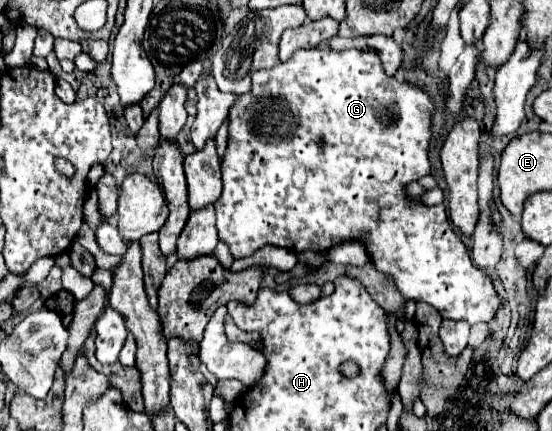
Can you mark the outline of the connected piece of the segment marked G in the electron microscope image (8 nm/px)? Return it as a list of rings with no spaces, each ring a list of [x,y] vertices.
[[[327,46],[311,48],[311,50],[299,50],[289,62],[281,62],[273,66],[271,70],[257,70],[253,74],[253,88],[251,92],[243,94],[237,98],[237,102],[231,106],[229,112],[229,140],[227,140],[227,150],[221,162],[221,174],[223,174],[223,194],[215,202],[217,210],[217,230],[219,230],[219,240],[227,242],[231,246],[231,254],[235,258],[249,256],[253,250],[271,244],[271,246],[281,246],[293,252],[327,252],[331,246],[341,244],[345,240],[357,240],[357,238],[367,238],[367,252],[377,266],[379,272],[395,276],[395,284],[399,292],[407,300],[421,300],[431,304],[441,318],[447,320],[465,320],[469,324],[479,324],[479,322],[489,322],[497,308],[499,308],[499,298],[497,292],[493,290],[491,278],[473,266],[467,248],[463,246],[461,238],[453,230],[453,226],[447,220],[447,210],[443,204],[439,206],[425,206],[425,204],[409,204],[405,196],[405,184],[419,180],[421,176],[429,174],[431,162],[429,162],[429,138],[431,138],[431,110],[433,104],[429,96],[407,82],[401,82],[397,76],[387,76],[381,68],[379,56],[373,50],[343,50],[343,52],[333,52],[327,50]]]

